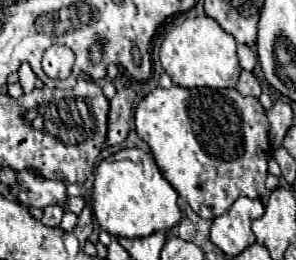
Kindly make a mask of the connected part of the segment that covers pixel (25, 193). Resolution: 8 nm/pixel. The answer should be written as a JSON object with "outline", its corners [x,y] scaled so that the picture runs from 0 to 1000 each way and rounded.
{"outline":[[[61,662],[54,685],[74,708],[74,723],[54,731],[54,762],[81,792],[155,800],[169,785],[196,785],[216,792],[220,812],[257,827],[267,827],[287,792],[284,758],[230,754],[223,708],[203,692],[135,692],[135,677],[115,677],[108,662]]]}

